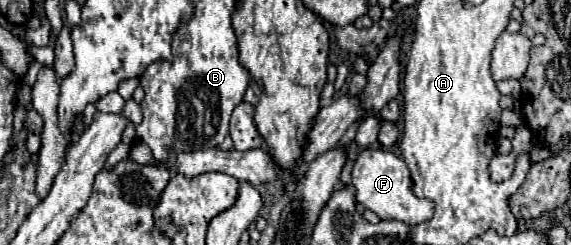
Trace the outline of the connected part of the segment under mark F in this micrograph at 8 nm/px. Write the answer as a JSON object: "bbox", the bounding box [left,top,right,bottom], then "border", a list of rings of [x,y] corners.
{"bbox":[353,149,435,225],"border":[[[363,149],[353,165],[353,185],[357,189],[355,199],[365,209],[371,209],[381,219],[397,219],[409,225],[419,225],[427,219],[431,219],[431,213],[435,211],[435,203],[427,199],[419,199],[413,193],[413,181],[409,167],[403,159],[395,157],[391,151],[383,149]]]}

